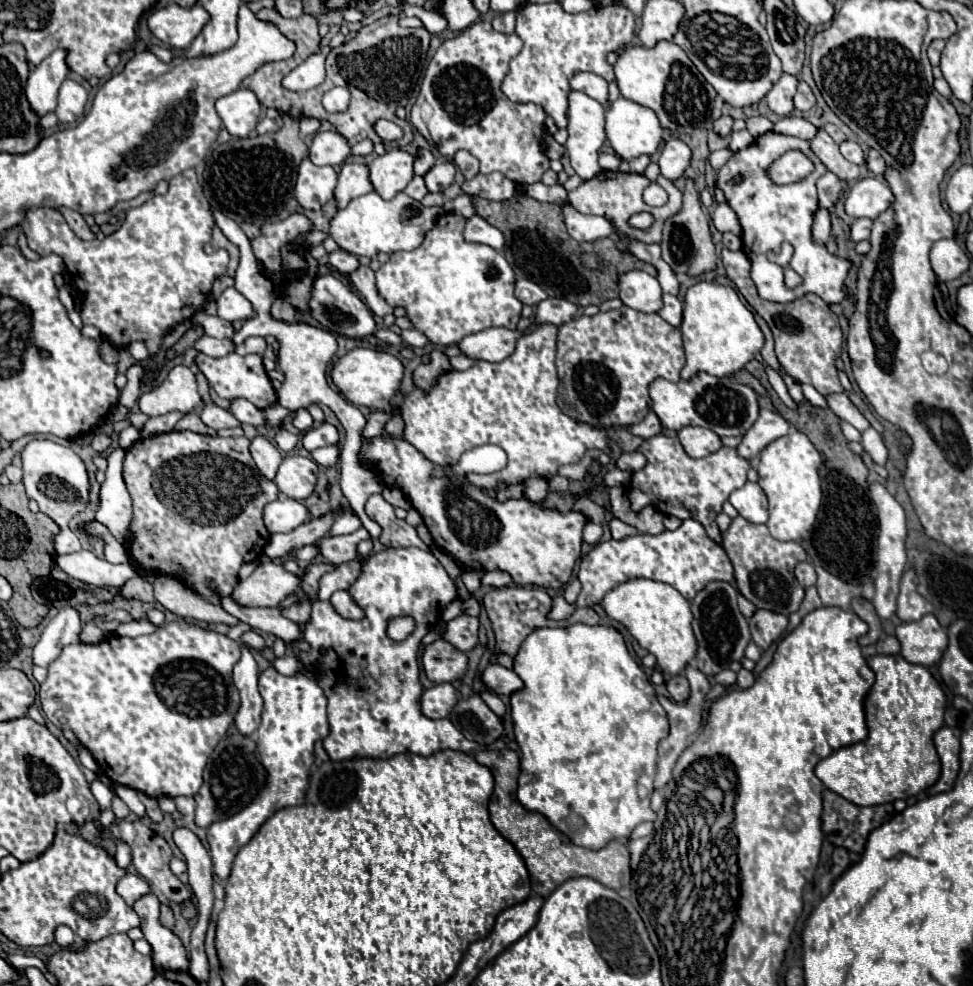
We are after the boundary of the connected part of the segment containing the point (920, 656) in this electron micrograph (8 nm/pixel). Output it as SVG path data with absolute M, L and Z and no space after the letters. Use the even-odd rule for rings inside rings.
M926 614L916 622L904 622L896 628L896 638L902 644L902 656L920 666L934 666L940 662L948 636L934 614Z

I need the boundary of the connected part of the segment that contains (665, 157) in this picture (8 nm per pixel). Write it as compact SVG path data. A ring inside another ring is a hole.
M670 132L670 138L666 140L664 144L664 150L660 154L660 160L658 160L658 166L662 170L662 174L670 180L676 180L684 174L686 166L690 164L690 148Z

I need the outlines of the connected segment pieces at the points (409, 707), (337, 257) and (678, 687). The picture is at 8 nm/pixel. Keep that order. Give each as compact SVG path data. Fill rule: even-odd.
M384 548L378 554L370 554L368 562L362 564L362 574L348 590L354 602L366 612L364 620L346 620L338 616L330 602L316 600L312 604L312 620L304 628L304 638L310 642L310 652L300 652L300 660L320 674L320 686L328 698L328 724L330 734L324 738L324 750L332 760L346 758L390 758L400 752L412 752L420 756L430 756L438 750L460 750L474 752L478 748L476 742L466 740L450 720L430 720L418 710L418 694L422 694L422 684L418 682L420 664L416 658L416 650L420 646L422 636L440 620L442 610L450 604L458 594L456 586L446 574L444 566L434 558L432 552L420 548ZM408 614L416 622L416 630L402 642L392 642L386 636L386 622L390 616ZM326 648L326 654L320 650Z
M334 250L334 252L330 252L328 254L328 262L334 268L338 268L340 272L344 272L344 274L350 274L350 272L354 272L360 266L358 258L354 254L346 252L346 250Z
M684 674L670 676L666 680L666 688L670 692L670 698L676 700L676 702L684 702L690 696L690 686L688 686L688 680L686 680Z

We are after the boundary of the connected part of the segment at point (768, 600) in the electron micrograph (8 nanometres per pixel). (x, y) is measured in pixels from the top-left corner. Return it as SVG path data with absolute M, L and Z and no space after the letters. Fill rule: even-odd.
M736 516L732 520L730 530L724 532L722 536L724 536L724 550L734 564L734 576L736 576L738 590L750 602L754 602L756 608L774 610L786 616L796 612L804 598L804 588L798 586L794 578L794 566L806 560L806 552L802 550L802 546L798 542L780 542L772 538L766 526L752 524L744 520L742 516ZM788 562L790 562L790 576L788 576Z

